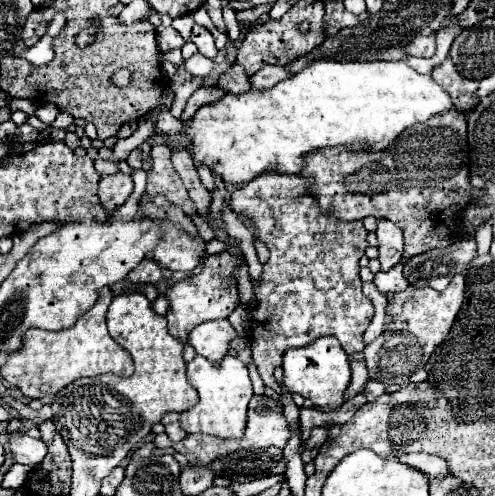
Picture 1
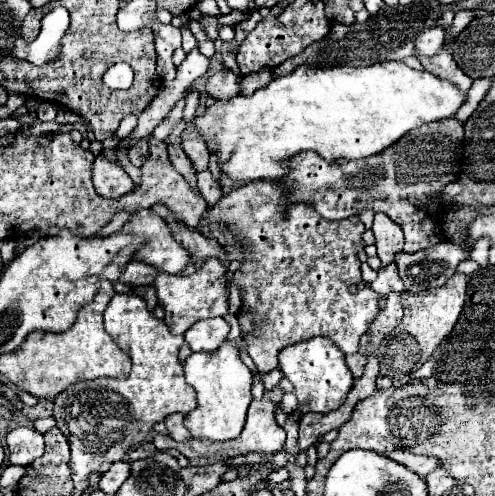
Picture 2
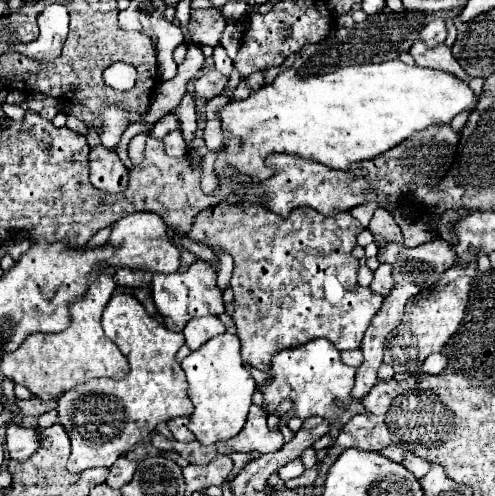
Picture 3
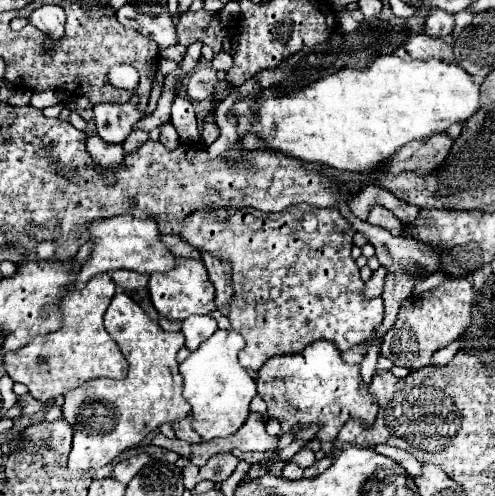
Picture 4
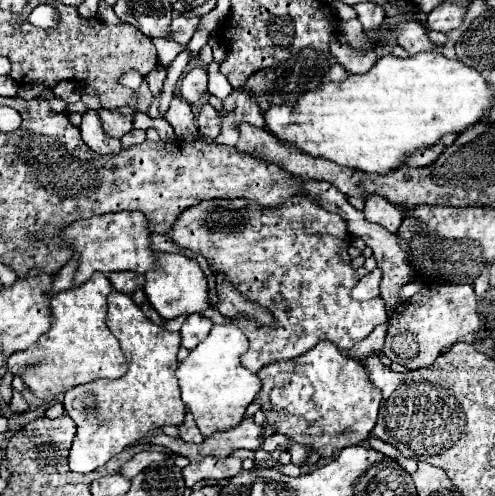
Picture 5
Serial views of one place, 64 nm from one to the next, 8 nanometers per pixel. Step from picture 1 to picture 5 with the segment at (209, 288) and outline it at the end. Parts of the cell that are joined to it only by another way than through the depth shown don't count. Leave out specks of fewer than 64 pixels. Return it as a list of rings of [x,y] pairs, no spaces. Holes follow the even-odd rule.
[[[156,252],[156,268],[146,272],[146,284],[144,284],[144,292],[150,300],[150,304],[156,308],[156,312],[170,320],[176,318],[180,314],[194,314],[194,312],[202,312],[208,308],[208,290],[206,290],[206,276],[200,270],[198,262],[176,252],[176,254],[168,254],[168,252]]]

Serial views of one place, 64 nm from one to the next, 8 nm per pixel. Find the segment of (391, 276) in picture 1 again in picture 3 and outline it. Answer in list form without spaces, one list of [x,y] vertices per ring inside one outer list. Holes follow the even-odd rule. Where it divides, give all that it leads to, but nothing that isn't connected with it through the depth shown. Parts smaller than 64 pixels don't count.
[[[380,264],[380,268],[374,272],[374,280],[370,284],[370,290],[376,292],[376,294],[386,296],[392,286],[394,286],[394,282],[392,282],[392,266],[390,264]]]

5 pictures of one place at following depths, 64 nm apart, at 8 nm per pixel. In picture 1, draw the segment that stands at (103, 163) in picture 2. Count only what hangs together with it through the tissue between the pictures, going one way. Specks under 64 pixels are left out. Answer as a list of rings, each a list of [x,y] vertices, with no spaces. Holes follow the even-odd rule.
[[[116,172],[110,176],[100,176],[98,198],[104,204],[104,208],[108,210],[108,214],[112,214],[116,208],[120,208],[126,202],[126,198],[132,194],[132,188],[134,188],[132,178],[122,172]]]

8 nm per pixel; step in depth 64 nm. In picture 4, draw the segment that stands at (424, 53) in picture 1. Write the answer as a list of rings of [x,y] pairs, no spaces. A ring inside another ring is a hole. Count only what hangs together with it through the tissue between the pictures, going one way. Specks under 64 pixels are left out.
[[[440,8],[430,10],[430,14],[426,18],[426,24],[424,24],[424,32],[428,36],[436,36],[436,38],[452,34],[452,30],[454,30],[454,18],[456,18],[456,14],[444,12]]]

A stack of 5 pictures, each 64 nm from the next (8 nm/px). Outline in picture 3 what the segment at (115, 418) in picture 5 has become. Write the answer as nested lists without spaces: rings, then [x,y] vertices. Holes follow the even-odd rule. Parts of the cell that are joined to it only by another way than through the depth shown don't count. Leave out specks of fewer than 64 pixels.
[[[114,294],[102,314],[102,328],[108,338],[126,354],[130,362],[130,372],[124,380],[96,378],[88,380],[68,392],[58,400],[60,424],[66,428],[72,440],[72,454],[66,468],[74,474],[86,468],[112,466],[116,458],[126,454],[136,442],[144,440],[156,424],[168,422],[176,416],[190,416],[194,406],[186,394],[186,374],[176,362],[176,352],[184,344],[182,332],[172,332],[158,324],[146,314],[144,306],[128,294]],[[80,400],[90,400],[90,408],[76,408]],[[106,400],[114,400],[116,410],[106,406]]]

